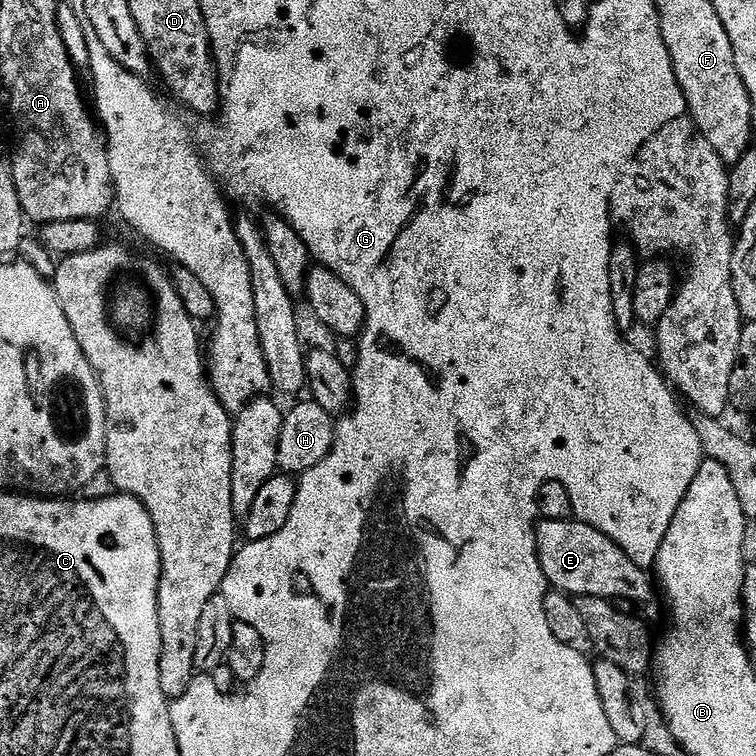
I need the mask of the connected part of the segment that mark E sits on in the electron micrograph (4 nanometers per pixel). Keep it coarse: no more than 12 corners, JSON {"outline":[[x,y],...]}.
{"outline":[[579,518],[541,519],[545,578],[659,618],[653,577]]}

